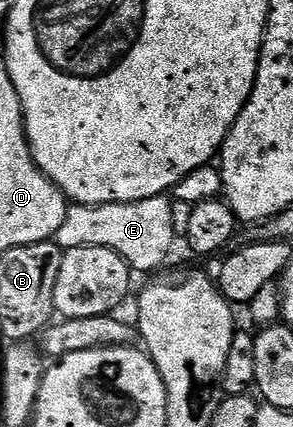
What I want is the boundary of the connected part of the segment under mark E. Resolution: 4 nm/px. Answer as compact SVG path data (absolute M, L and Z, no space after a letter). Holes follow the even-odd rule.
M167 195L149 197L132 203L106 203L90 207L84 203L68 206L65 221L57 229L54 242L64 251L82 247L113 249L131 266L132 272L155 271L175 247L175 211ZM172 207L172 208L171 208Z

